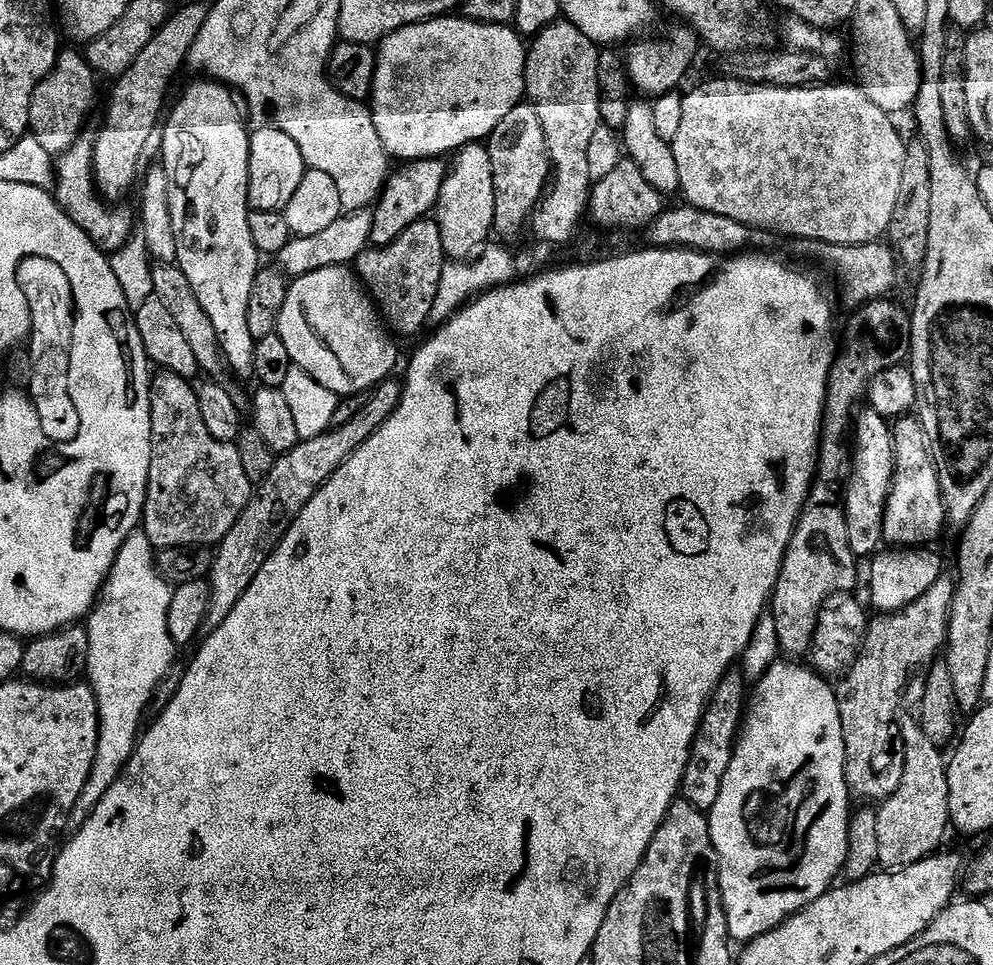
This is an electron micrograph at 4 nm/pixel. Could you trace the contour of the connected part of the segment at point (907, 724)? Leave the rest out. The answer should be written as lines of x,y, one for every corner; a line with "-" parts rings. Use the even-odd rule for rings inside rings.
901,719
898,727
902,737
904,753
904,773
898,790
890,799
883,801
877,811
878,820
878,858
880,868
884,870
903,870
906,866
914,866
914,862
922,862
927,856
933,855
941,847
944,835
950,832
950,786
948,785
948,765
943,756
941,745
930,742
922,730
919,719

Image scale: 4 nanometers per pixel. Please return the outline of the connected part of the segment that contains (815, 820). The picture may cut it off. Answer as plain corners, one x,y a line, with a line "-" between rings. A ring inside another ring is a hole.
781,658
770,666
770,670
766,670
766,674
761,680
755,681
753,688
756,689
753,692
751,689
746,700
746,711
742,717
736,749
730,758
726,778
722,778
722,790
718,793
718,802
714,802
711,812
707,813
710,838
716,851
716,859
720,861
720,893
728,919
728,934
733,941
740,940
739,942
753,940
770,930
774,930
789,916
802,911
806,906
810,906
810,902
822,898
822,894
826,894
829,888
837,883
846,862
850,819
850,809
848,810
850,793
844,773
846,742
842,738
842,718
838,714
838,698
835,687
807,663

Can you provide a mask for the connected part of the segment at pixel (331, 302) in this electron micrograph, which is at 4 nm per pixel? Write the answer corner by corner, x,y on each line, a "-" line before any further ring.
347,265
293,279
276,334
285,343
293,365
306,370
316,382
341,398
374,388
393,373
398,362
391,331
386,329
360,277

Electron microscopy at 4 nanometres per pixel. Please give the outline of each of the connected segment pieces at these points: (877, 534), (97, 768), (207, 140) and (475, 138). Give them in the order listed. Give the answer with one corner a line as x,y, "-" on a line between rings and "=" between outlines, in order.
869,406
861,407
854,417
852,477
844,491
844,509
846,526
849,526
850,550
854,550
858,558
877,555
885,543
884,508
888,504
888,491
892,489
892,475
896,472
893,431
889,417
878,414
878,410
=
143,530
130,533
126,542
122,542
100,598
86,620
90,642
86,680
98,702
100,734
98,754
90,778
86,780
86,790
82,790
78,802
74,802
74,810
70,810
69,833
86,826
86,820
94,814
98,802
102,802
106,790
118,782
122,770
136,752
145,723
144,711
148,703
153,703
156,689
173,671
172,663
178,652
178,645
170,638
168,621
173,591
173,585
164,579
156,566
150,538
146,538
=
219,82
204,83
208,84
192,84
181,94
176,109
167,113
166,123
162,128
164,141
160,144
160,152
164,155
162,166
168,175
176,263
184,271
186,278
190,278
190,286
194,286
194,294
198,294
202,310
210,314
210,322
214,322
214,330
218,334
218,342
229,369
233,373
248,374
252,372
257,341
250,334
246,310
250,306
254,278
262,264
262,257
250,238
248,225
250,132
249,129
244,129
243,120
246,120
246,116
237,93
=
460,14
437,16
435,20
422,20
419,24
408,24
405,28
399,28
389,36
379,41
376,53
376,69
374,70
374,82
372,83
372,95
370,97
370,111
374,128
378,130
378,136
382,138
382,146
388,151
393,161
411,162
414,160
431,160
444,158
449,154
455,154
468,144
479,144
487,141
488,135
525,99
524,91
524,67
528,61
526,44
515,27
507,24
483,24
477,20
470,20

